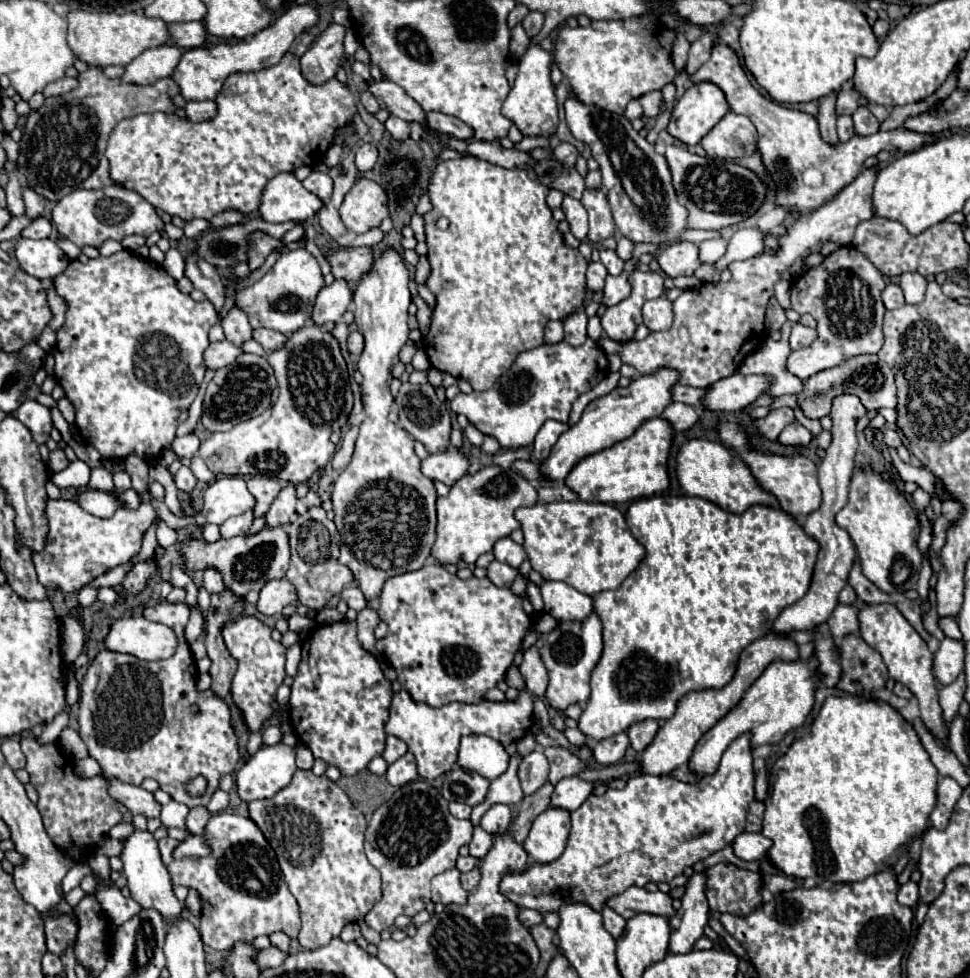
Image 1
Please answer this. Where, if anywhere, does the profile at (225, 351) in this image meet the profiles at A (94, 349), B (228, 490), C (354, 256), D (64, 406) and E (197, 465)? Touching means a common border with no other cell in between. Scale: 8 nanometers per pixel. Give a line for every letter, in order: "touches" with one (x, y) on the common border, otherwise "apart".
A: touches (202, 356)
B: apart
C: apart
D: apart
E: apart

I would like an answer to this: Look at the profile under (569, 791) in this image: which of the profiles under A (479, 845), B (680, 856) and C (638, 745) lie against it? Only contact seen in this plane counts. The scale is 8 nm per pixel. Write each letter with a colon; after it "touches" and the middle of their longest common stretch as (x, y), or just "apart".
A: apart
B: touches (581, 803)
C: apart

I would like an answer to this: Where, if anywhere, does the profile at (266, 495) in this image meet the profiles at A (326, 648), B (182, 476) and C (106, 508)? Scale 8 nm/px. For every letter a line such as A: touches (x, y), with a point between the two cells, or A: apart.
A: apart
B: apart
C: apart

